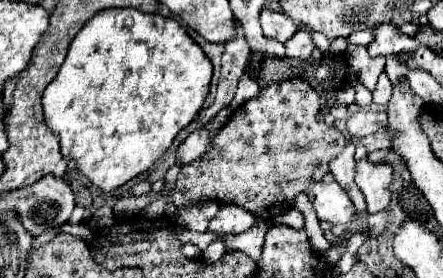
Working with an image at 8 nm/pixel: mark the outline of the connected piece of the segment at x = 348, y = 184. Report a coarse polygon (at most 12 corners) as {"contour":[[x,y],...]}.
{"contour":[[353,151],[329,163],[329,171],[353,201],[357,213],[365,209],[365,197],[355,185]]}

